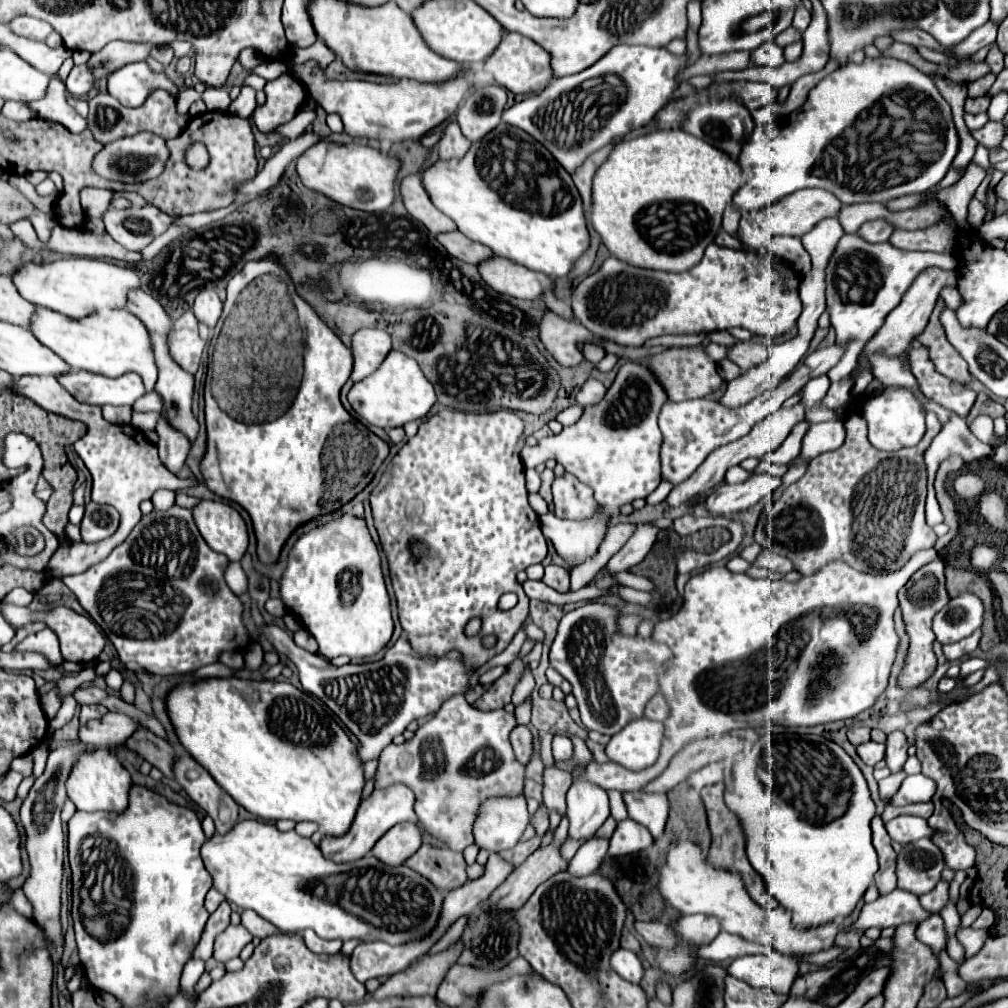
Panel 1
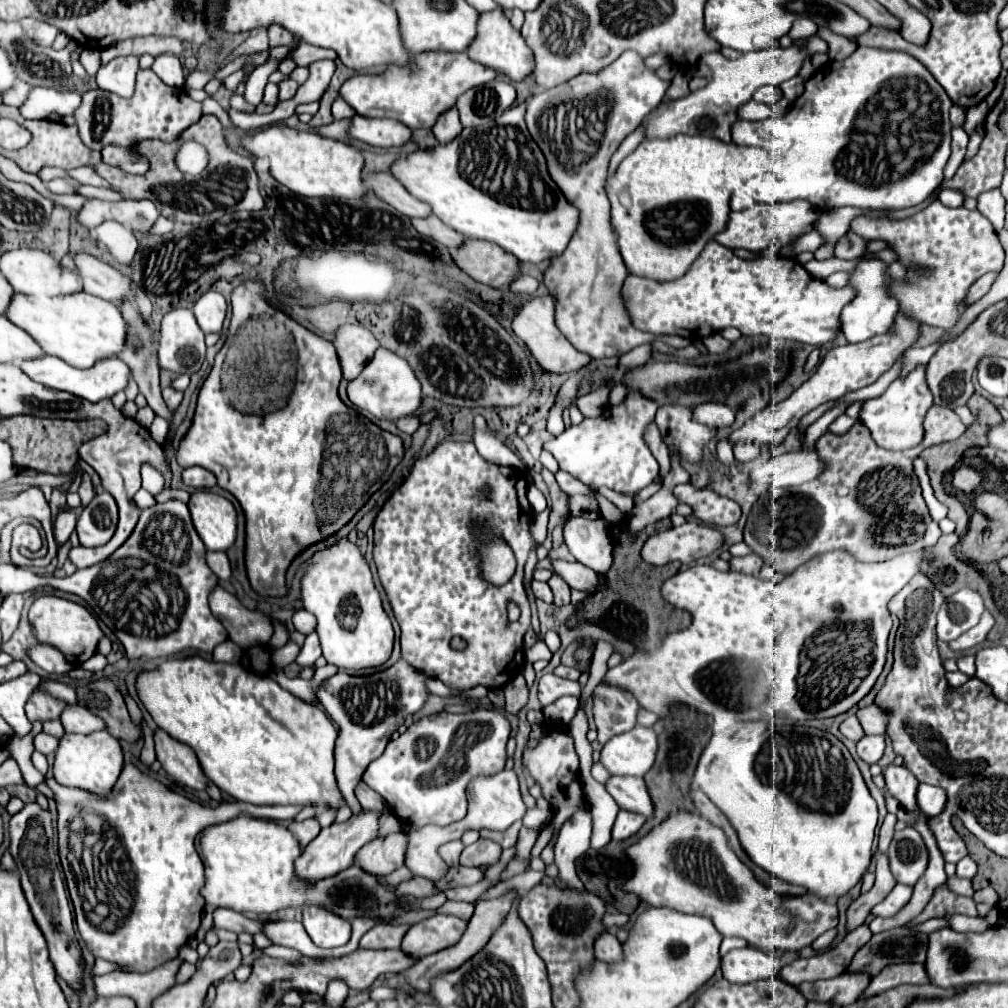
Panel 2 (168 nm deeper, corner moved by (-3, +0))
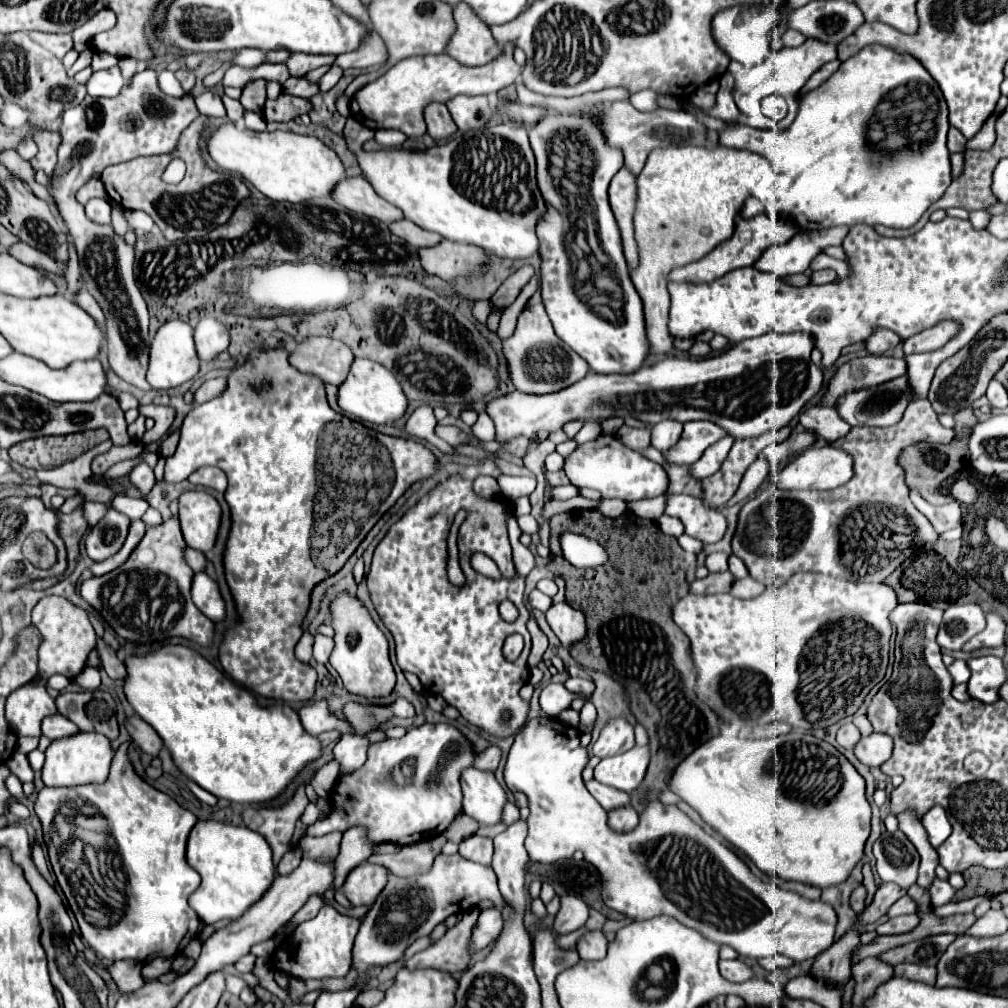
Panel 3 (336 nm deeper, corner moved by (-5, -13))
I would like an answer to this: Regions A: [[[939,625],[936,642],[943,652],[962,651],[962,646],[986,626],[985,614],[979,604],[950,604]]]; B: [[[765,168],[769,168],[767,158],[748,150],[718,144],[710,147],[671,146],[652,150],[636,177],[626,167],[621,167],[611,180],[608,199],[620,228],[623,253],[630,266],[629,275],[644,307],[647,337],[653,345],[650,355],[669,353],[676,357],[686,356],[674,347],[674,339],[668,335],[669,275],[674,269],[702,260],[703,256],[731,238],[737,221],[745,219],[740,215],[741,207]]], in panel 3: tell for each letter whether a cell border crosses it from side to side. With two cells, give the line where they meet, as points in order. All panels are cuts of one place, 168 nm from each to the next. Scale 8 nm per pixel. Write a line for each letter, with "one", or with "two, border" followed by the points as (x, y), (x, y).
A: one
B: two, border (636, 177), (631, 226), (637, 250), (637, 260), (630, 266)

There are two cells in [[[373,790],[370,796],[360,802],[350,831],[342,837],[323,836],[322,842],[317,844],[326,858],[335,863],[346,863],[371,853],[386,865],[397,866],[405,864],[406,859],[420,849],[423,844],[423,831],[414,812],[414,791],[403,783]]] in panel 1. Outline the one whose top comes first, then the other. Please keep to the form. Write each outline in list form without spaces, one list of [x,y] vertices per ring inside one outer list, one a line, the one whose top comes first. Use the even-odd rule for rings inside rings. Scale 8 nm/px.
[[[398,783],[385,788],[374,788],[373,790],[370,796],[360,802],[350,831],[342,837],[323,836],[322,842],[317,844],[326,858],[332,859],[335,863],[356,861],[369,854],[377,841],[394,825],[417,822],[417,815],[414,812],[415,794],[410,787]]]
[[[419,822],[398,823],[377,841],[370,853],[386,865],[397,866],[405,864],[422,844],[423,831]]]

